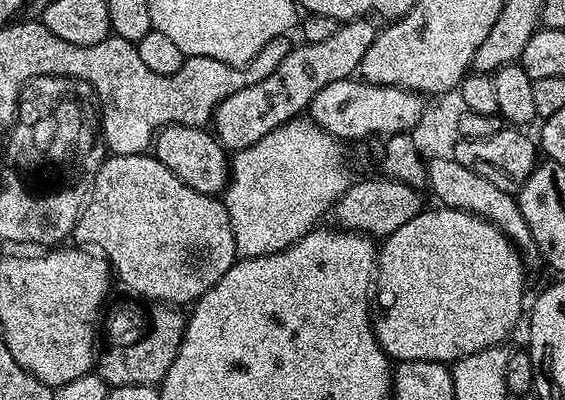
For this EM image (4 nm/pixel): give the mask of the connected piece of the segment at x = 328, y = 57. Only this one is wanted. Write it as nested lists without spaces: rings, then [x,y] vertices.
[[[366,17],[344,22],[339,31],[329,40],[321,40],[321,44],[303,42],[296,45],[277,64],[277,69],[265,80],[257,80],[257,84],[249,84],[249,88],[241,88],[241,92],[233,92],[233,96],[225,96],[219,107],[215,109],[213,133],[215,139],[228,152],[244,150],[261,136],[273,132],[278,126],[284,126],[292,118],[300,117],[310,107],[313,96],[321,92],[321,88],[329,88],[333,80],[345,80],[359,70],[365,52],[369,52],[369,44],[375,39],[377,26]]]

